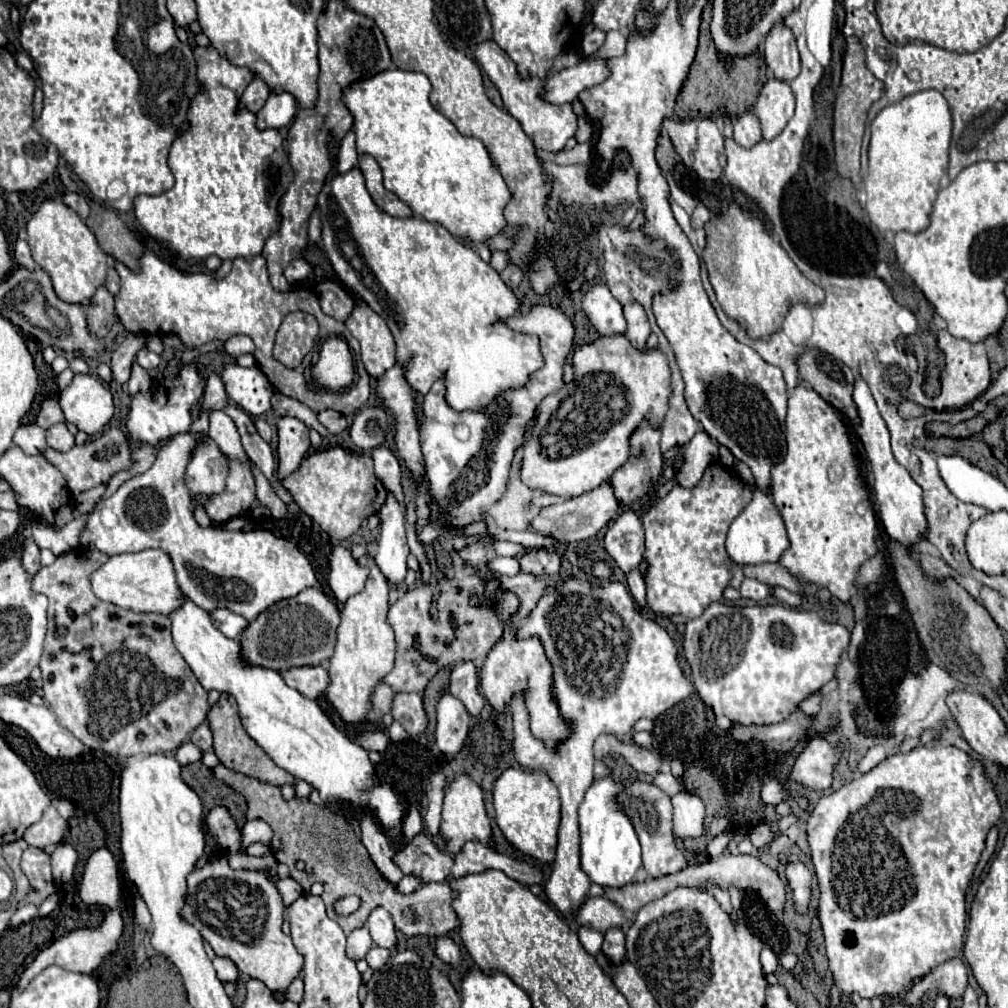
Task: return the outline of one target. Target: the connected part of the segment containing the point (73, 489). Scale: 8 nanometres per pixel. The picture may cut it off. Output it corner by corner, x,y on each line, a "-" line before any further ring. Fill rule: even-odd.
111,427
103,435
95,437
91,443
75,445
73,449
69,449
65,453
47,447
43,451
43,457
63,473
63,477
67,481
67,489
73,497
95,487
97,483
107,483
111,475
115,475
121,469
129,469
129,465
131,465
131,449
127,445
127,435
117,427

